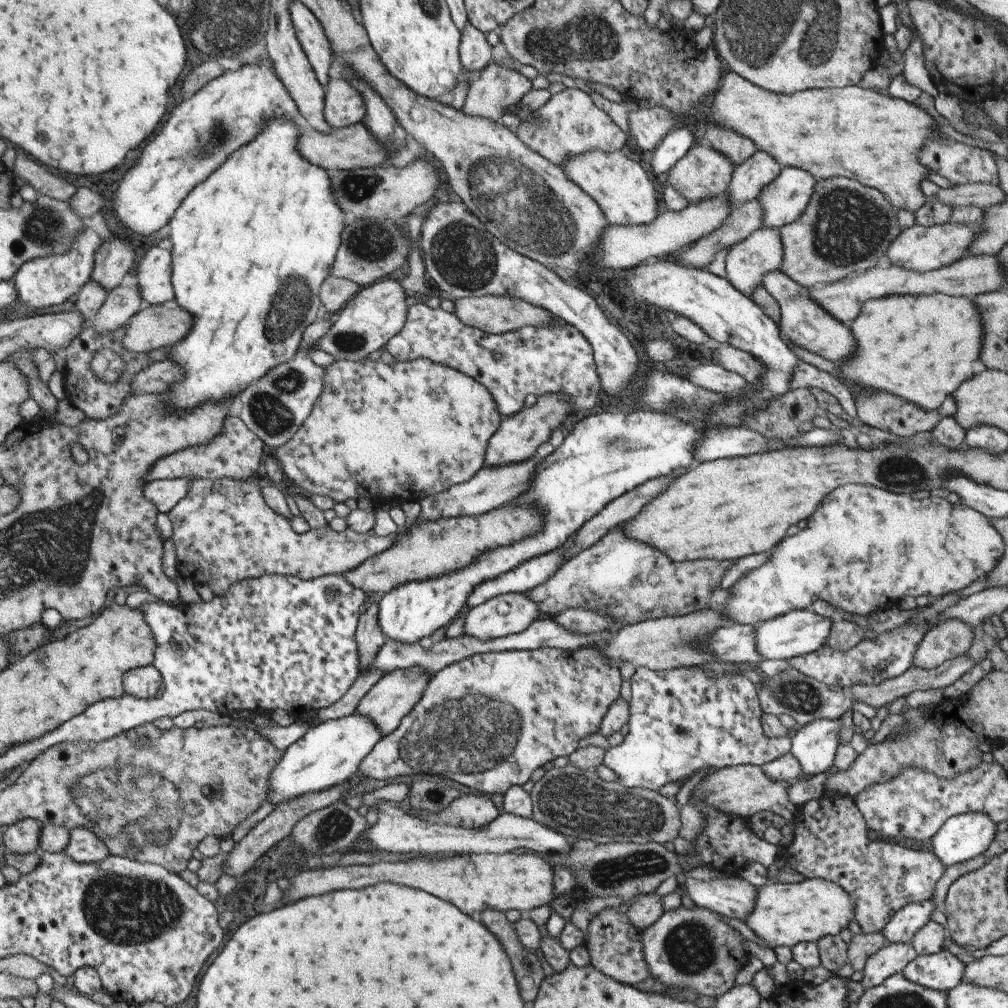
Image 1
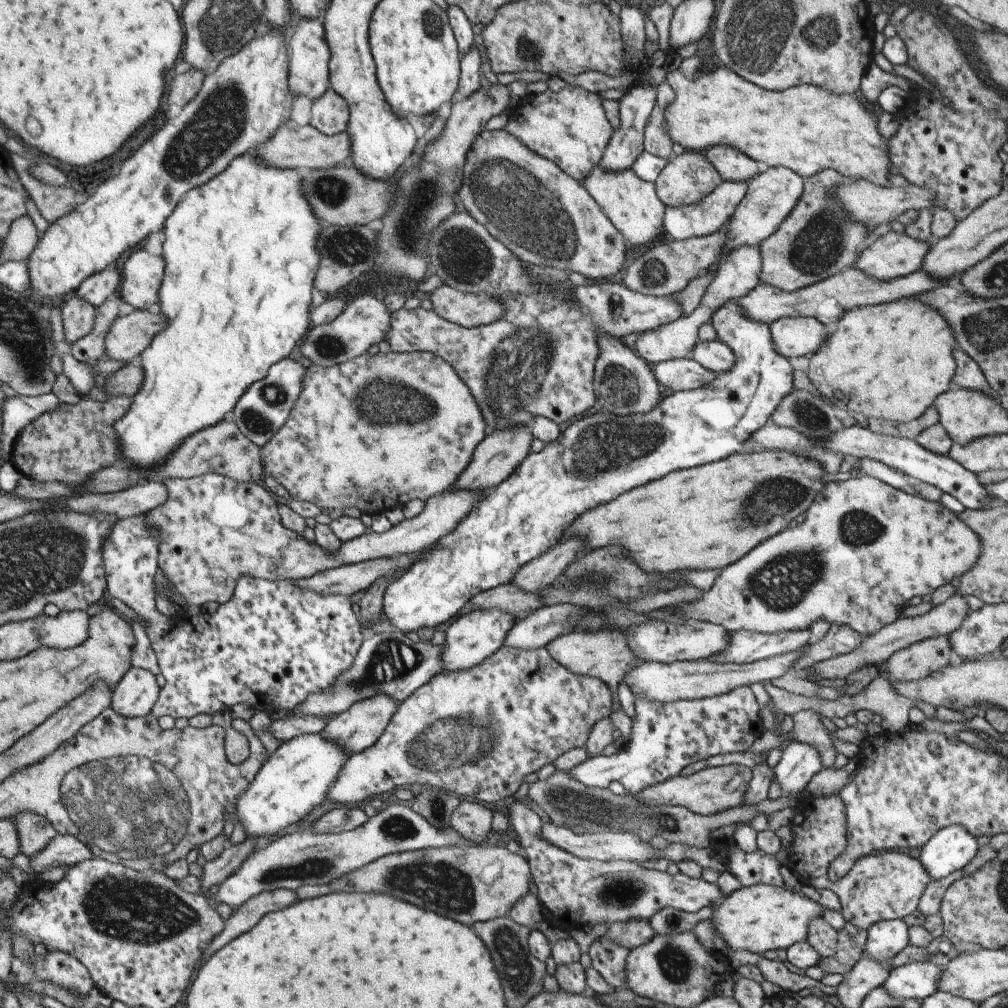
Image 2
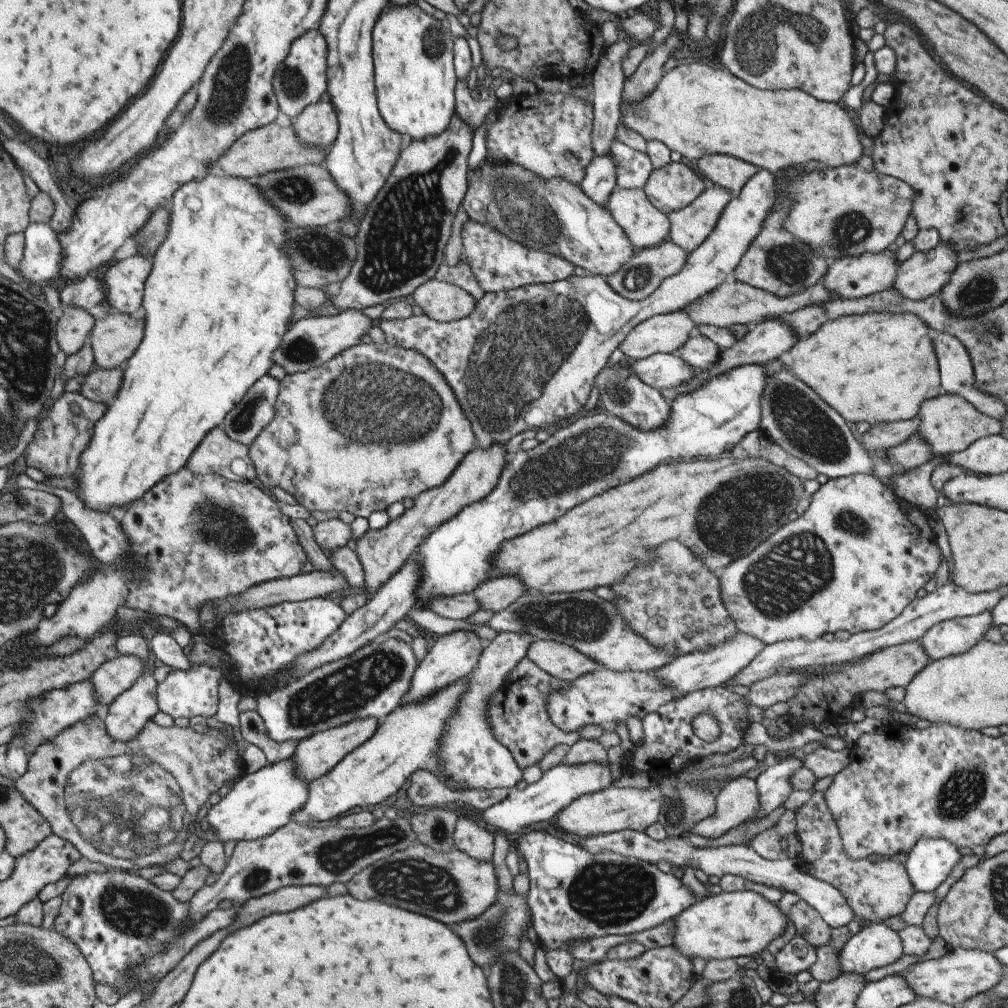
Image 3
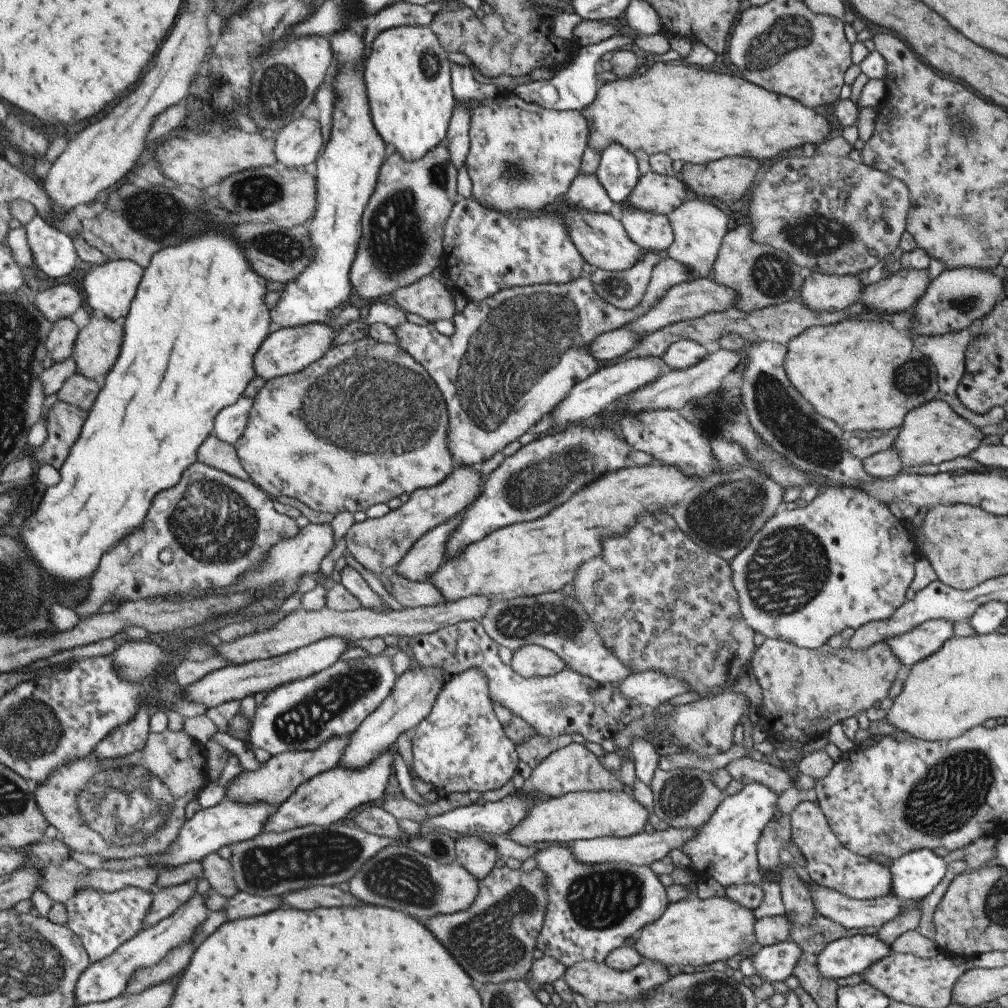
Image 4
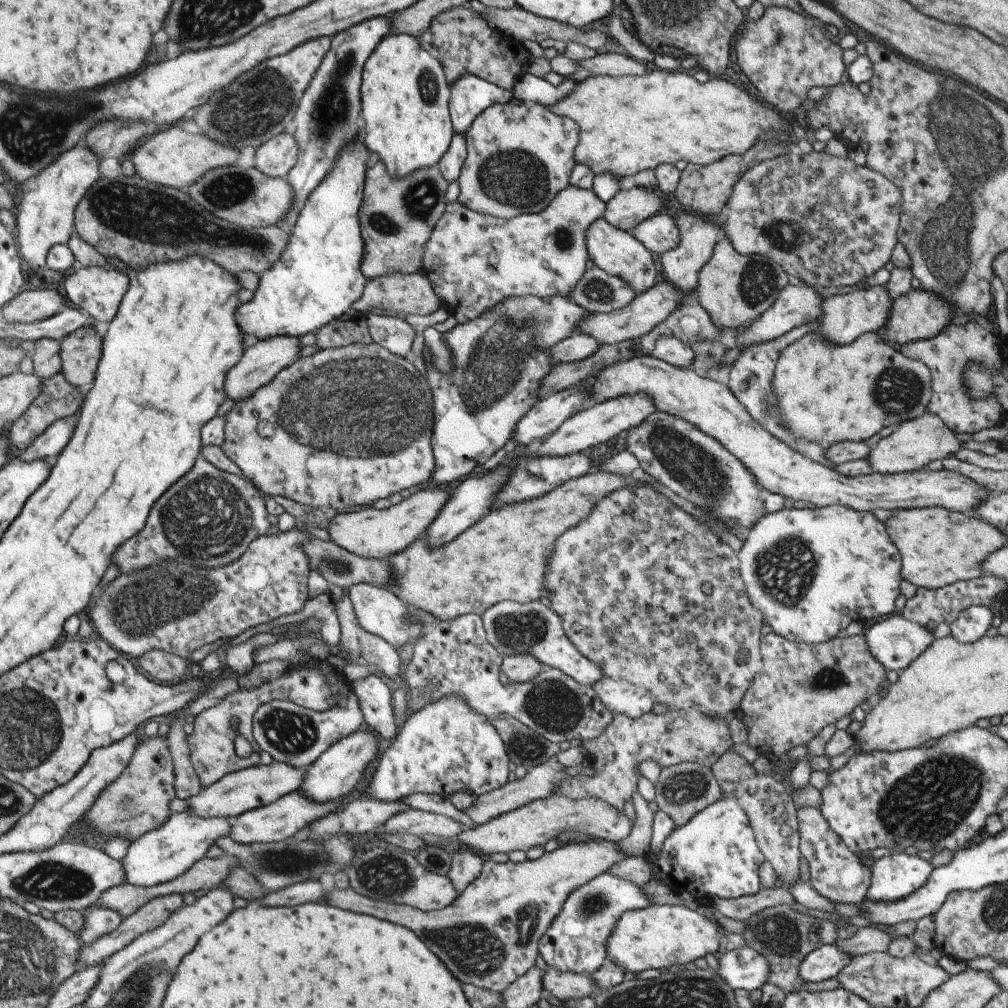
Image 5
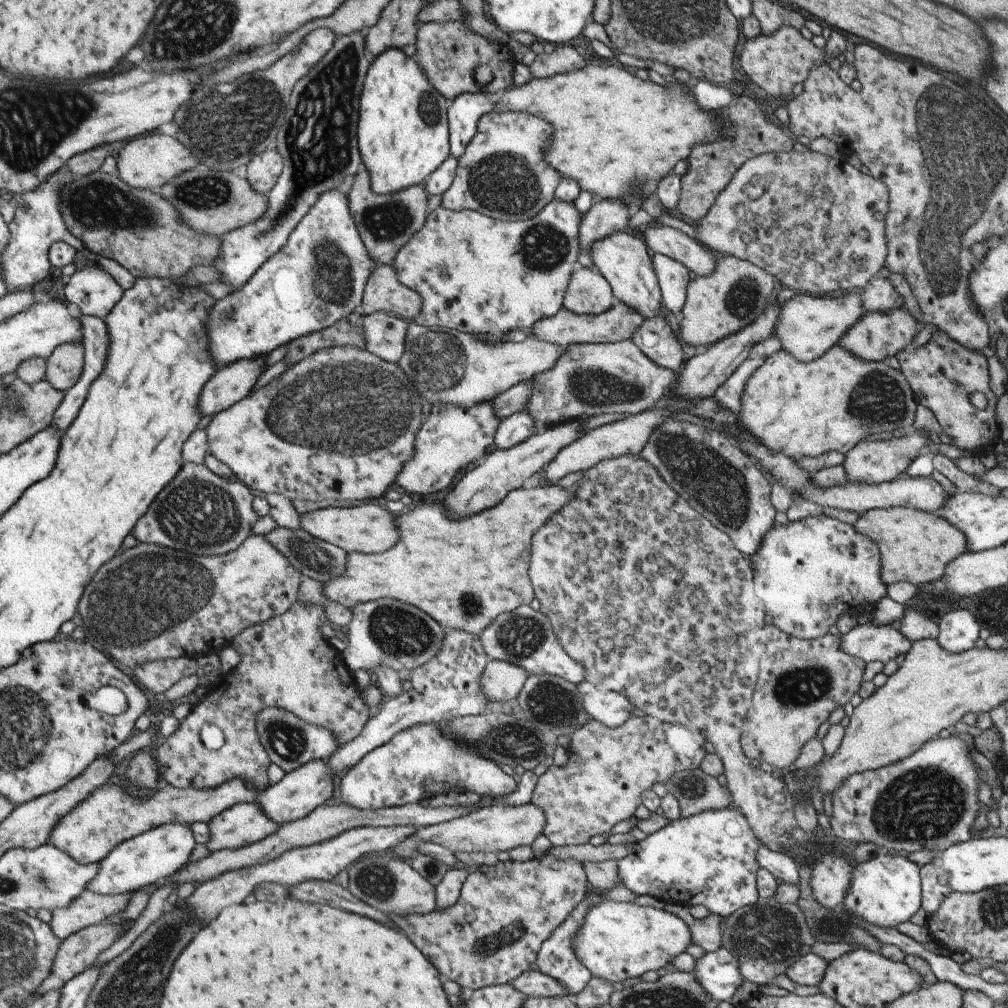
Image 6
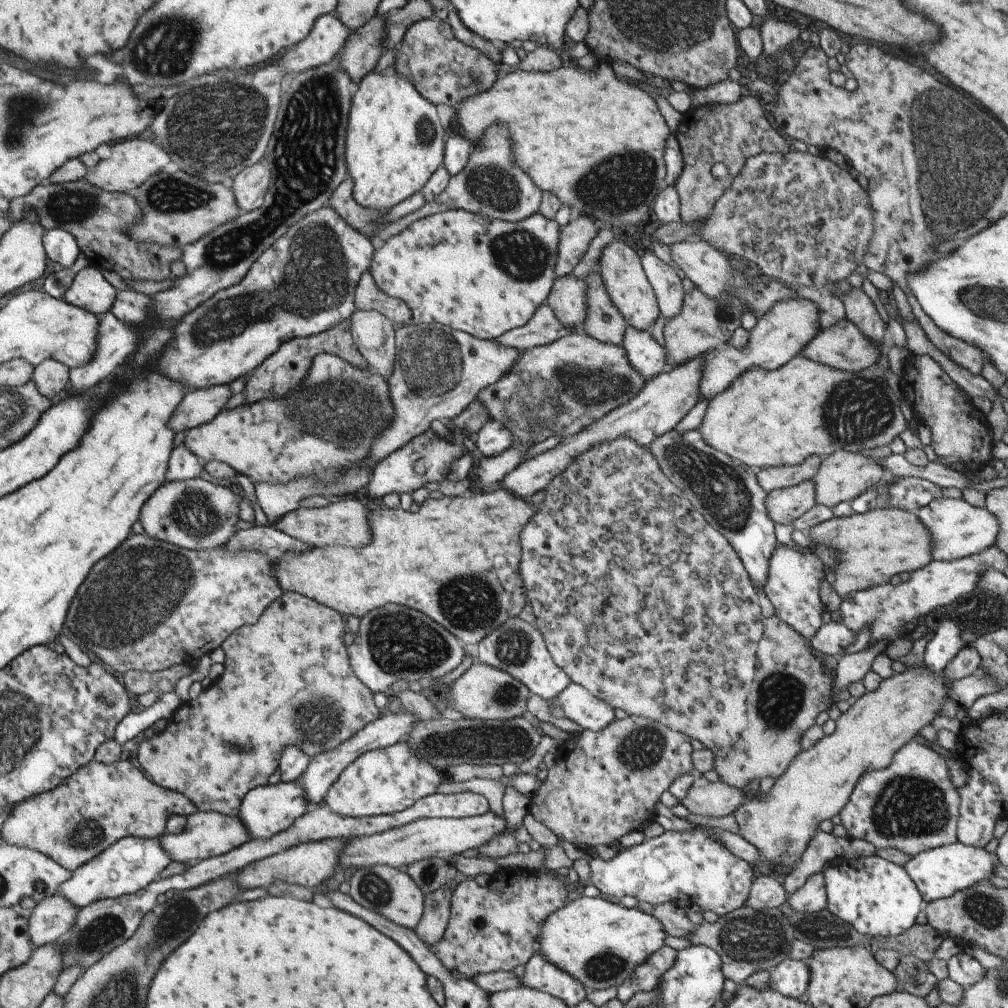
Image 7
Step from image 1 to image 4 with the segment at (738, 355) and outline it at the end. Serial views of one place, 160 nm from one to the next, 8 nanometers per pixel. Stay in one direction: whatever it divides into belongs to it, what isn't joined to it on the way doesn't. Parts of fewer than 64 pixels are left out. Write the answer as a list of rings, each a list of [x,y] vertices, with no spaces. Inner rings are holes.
[[[682,339],[669,344],[667,350],[663,352],[661,360],[669,370],[685,370],[695,366],[706,355],[704,346],[693,340]]]

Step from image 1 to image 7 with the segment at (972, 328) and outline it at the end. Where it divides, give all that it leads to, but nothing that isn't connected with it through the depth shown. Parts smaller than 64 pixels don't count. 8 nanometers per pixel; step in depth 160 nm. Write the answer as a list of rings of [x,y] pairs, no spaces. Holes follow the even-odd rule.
[[[799,355],[772,370],[749,368],[708,402],[697,432],[703,438],[703,444],[739,460],[754,471],[801,464],[807,456],[823,458],[837,450],[859,453],[888,445],[906,430],[907,422],[899,410],[897,396],[887,386],[886,380],[877,376],[877,372],[879,368],[874,365],[856,374],[841,372]]]

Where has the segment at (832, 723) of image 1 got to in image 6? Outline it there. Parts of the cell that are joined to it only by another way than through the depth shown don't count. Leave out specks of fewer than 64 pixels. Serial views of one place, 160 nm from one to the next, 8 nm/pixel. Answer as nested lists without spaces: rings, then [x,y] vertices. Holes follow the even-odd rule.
[[[733,806],[721,808],[721,810],[699,812],[699,814],[695,814],[691,817],[681,817],[675,821],[671,821],[660,830],[657,830],[657,832],[647,835],[647,837],[643,838],[640,842],[633,843],[627,854],[625,854],[623,858],[619,858],[616,862],[618,882],[621,884],[620,886],[627,888],[627,890],[631,890],[633,894],[648,895],[664,904],[681,903],[687,907],[690,907],[691,905],[701,905],[705,907],[709,913],[717,914],[719,918],[726,919],[733,914],[735,910],[738,910],[743,906],[751,907],[751,904],[754,904],[759,899],[756,892],[756,874],[759,867],[757,860],[755,860],[755,852],[757,852],[758,846],[759,841],[752,834],[751,828],[747,825],[745,818]]]

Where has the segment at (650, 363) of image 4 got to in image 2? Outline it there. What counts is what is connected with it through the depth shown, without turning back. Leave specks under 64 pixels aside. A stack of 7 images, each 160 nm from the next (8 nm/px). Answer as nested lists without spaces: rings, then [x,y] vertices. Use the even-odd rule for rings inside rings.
[[[691,358],[669,359],[651,366],[656,381],[673,391],[690,391],[709,384],[716,373]]]

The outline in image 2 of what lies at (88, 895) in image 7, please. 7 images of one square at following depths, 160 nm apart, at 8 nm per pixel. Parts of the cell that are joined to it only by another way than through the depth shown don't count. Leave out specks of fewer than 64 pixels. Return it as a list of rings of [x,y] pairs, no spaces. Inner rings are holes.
[[[321,733],[300,734],[279,744],[275,752],[270,753],[260,766],[247,790],[236,798],[236,818],[245,828],[246,836],[259,838],[263,842],[271,834],[279,832],[281,828],[285,829],[292,822],[297,822],[311,812],[317,804],[323,802],[328,788],[334,783],[341,767],[349,757],[350,754],[346,753],[339,743],[324,739]]]

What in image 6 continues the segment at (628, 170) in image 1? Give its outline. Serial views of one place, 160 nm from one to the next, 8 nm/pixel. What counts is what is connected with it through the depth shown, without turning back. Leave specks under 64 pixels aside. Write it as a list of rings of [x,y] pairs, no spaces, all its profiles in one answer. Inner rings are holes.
[[[647,226],[641,240],[647,249],[683,264],[695,276],[709,276],[715,268],[715,258],[707,248],[669,226]]]

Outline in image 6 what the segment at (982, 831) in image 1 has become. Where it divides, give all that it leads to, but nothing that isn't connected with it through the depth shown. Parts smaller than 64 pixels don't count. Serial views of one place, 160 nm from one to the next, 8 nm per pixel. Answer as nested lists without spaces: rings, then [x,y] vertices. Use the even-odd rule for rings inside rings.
[[[885,854],[885,856],[877,855],[865,862],[857,863],[855,867],[851,868],[847,891],[845,892],[845,896],[843,896],[843,902],[841,902],[839,908],[848,916],[855,916],[859,920],[865,920],[871,926],[895,929],[899,923],[910,921],[911,916],[915,915],[915,912],[920,906],[921,888],[919,867],[901,856]]]

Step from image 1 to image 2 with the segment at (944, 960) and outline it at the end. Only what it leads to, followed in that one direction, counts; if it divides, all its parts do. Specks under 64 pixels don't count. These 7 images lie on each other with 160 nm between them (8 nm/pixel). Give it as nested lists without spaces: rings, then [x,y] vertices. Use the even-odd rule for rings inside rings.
[[[909,961],[893,967],[881,987],[888,995],[920,1001],[938,990],[942,968],[928,962]]]

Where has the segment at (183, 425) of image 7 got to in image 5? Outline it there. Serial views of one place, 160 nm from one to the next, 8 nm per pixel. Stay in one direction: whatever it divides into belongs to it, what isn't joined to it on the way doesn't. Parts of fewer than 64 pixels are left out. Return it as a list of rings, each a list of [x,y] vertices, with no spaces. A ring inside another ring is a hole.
[[[272,336],[270,339],[257,340],[242,352],[239,362],[232,366],[225,376],[226,398],[233,400],[246,399],[260,386],[267,384],[280,370],[301,358],[299,356],[299,340],[294,336]]]

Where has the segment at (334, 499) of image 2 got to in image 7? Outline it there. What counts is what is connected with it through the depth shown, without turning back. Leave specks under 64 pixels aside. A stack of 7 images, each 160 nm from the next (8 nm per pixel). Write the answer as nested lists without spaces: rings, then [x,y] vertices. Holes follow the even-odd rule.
[[[319,354],[312,360],[310,368],[307,370],[307,376],[303,378],[303,382],[295,388],[295,392],[287,392],[285,396],[281,398],[275,398],[275,400],[259,400],[255,404],[247,404],[237,406],[232,410],[225,410],[225,412],[218,413],[212,420],[207,423],[201,424],[200,426],[195,426],[194,428],[188,429],[187,436],[185,440],[181,442],[187,452],[191,452],[193,456],[197,456],[199,460],[204,463],[209,462],[209,460],[217,460],[231,466],[235,473],[242,474],[246,476],[252,485],[257,484],[257,482],[271,482],[271,484],[285,484],[289,480],[295,480],[295,478],[301,478],[301,476],[321,476],[323,480],[333,480],[337,478],[337,474],[341,474],[343,470],[347,470],[351,464],[357,464],[361,462],[367,452],[369,452],[369,446],[371,442],[375,442],[377,434],[389,424],[387,420],[393,416],[393,406],[391,406],[391,398],[387,398],[387,382],[385,378],[379,376],[379,374],[373,373],[369,368],[355,368],[351,364],[341,360],[339,356],[333,356],[333,354]]]

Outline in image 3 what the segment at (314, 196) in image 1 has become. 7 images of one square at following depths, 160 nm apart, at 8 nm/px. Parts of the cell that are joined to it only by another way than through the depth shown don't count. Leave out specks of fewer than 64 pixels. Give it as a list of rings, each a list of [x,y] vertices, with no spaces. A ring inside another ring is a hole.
[[[209,172],[202,180],[189,181],[181,185],[173,193],[168,206],[168,225],[166,235],[155,249],[152,267],[144,282],[144,291],[141,306],[145,312],[145,334],[143,342],[139,344],[137,352],[127,360],[125,372],[123,372],[123,384],[115,396],[115,402],[107,408],[103,418],[98,420],[92,428],[92,434],[85,452],[80,453],[78,468],[81,470],[81,478],[77,480],[77,494],[83,494],[83,504],[91,510],[109,510],[117,508],[129,502],[135,502],[141,498],[143,492],[147,492],[153,484],[157,484],[161,478],[177,472],[187,462],[191,450],[195,444],[201,442],[201,438],[212,428],[221,426],[225,414],[239,404],[247,389],[260,376],[267,373],[273,366],[273,351],[280,346],[280,340],[284,332],[291,324],[291,310],[293,310],[293,293],[296,284],[292,278],[292,266],[286,252],[283,250],[285,234],[291,228],[288,220],[272,204],[264,199],[258,188],[248,179],[234,177],[222,173]]]

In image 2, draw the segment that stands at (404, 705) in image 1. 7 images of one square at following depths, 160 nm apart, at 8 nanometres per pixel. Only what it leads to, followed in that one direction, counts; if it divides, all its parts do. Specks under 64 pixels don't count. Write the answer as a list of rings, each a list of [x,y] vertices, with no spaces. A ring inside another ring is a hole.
[[[377,693],[366,699],[354,702],[347,710],[335,715],[321,730],[324,739],[334,740],[350,756],[371,746],[384,731],[393,716],[398,702],[388,694]]]

